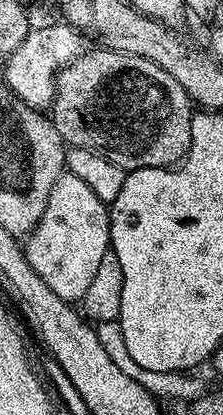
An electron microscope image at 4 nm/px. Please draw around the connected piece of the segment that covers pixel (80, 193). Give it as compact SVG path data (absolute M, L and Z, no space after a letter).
M64 172L53 184L45 212L25 238L25 253L33 272L67 302L78 303L89 289L100 261L111 244L111 216L108 203L102 202L79 177Z

